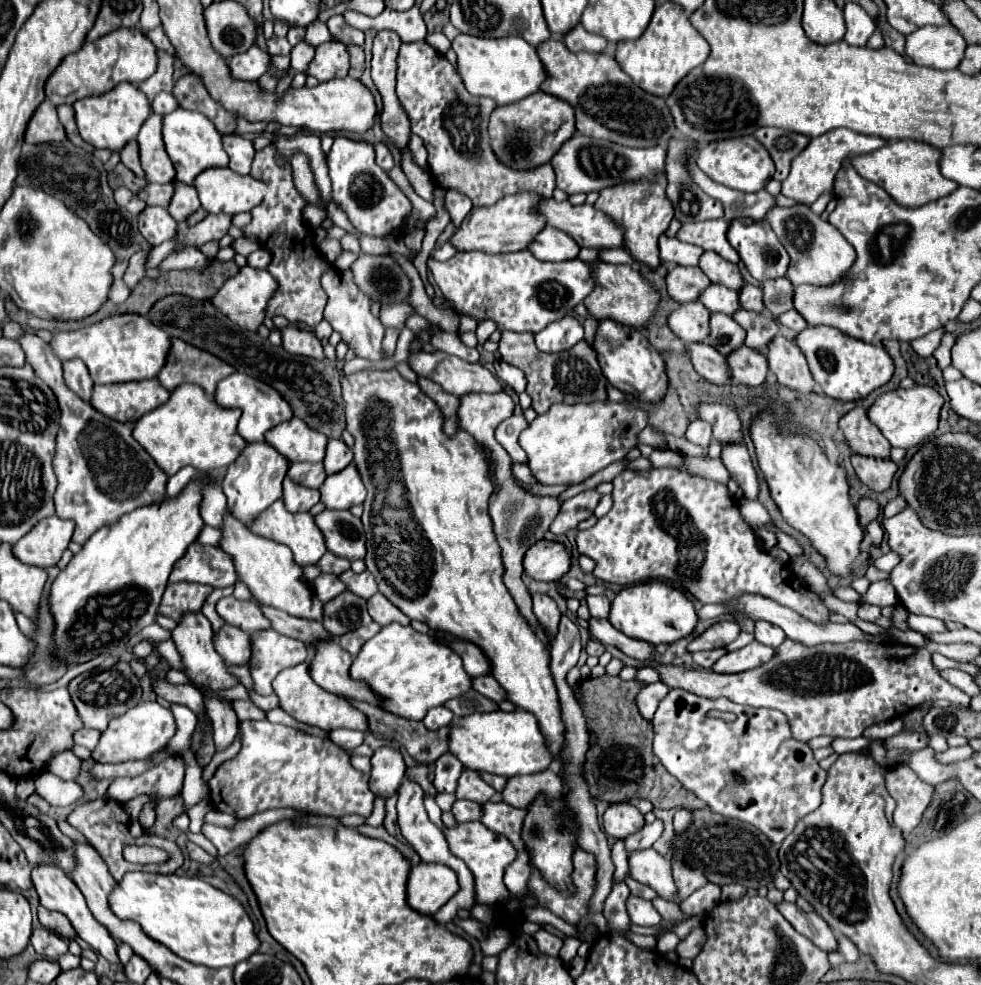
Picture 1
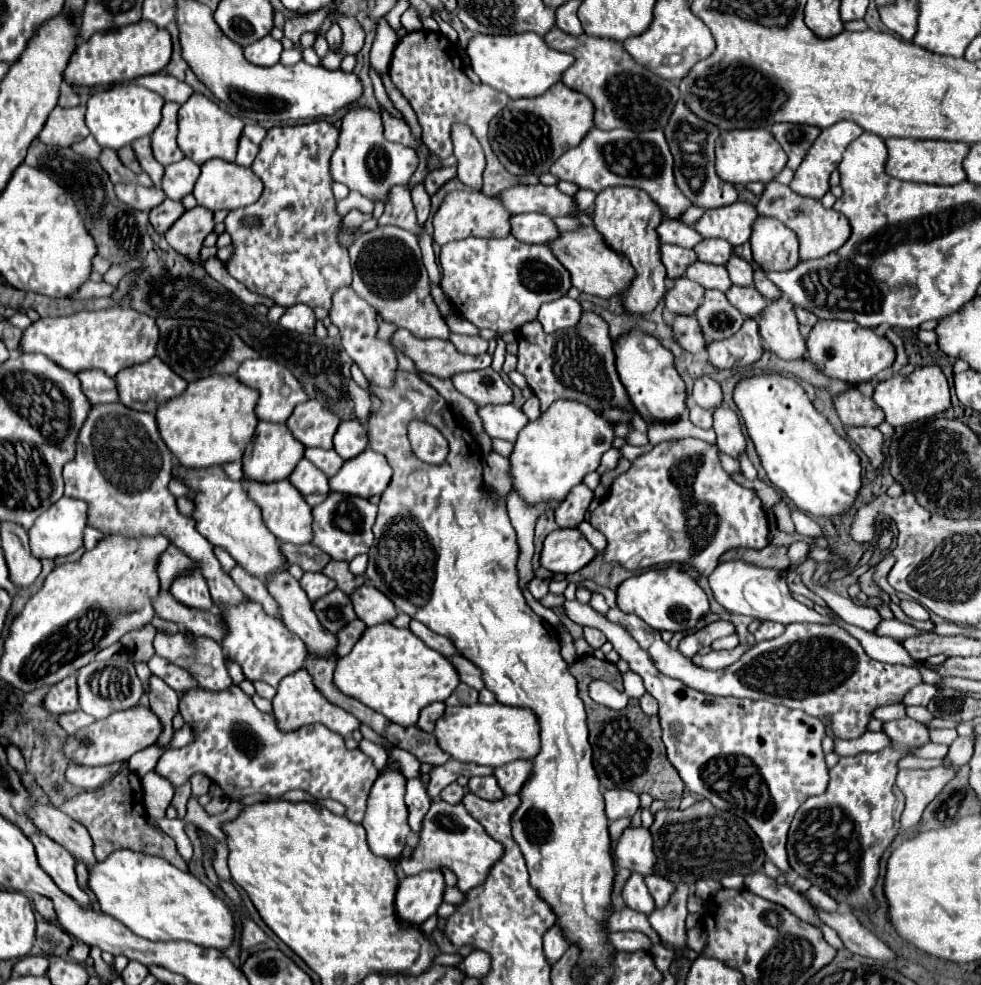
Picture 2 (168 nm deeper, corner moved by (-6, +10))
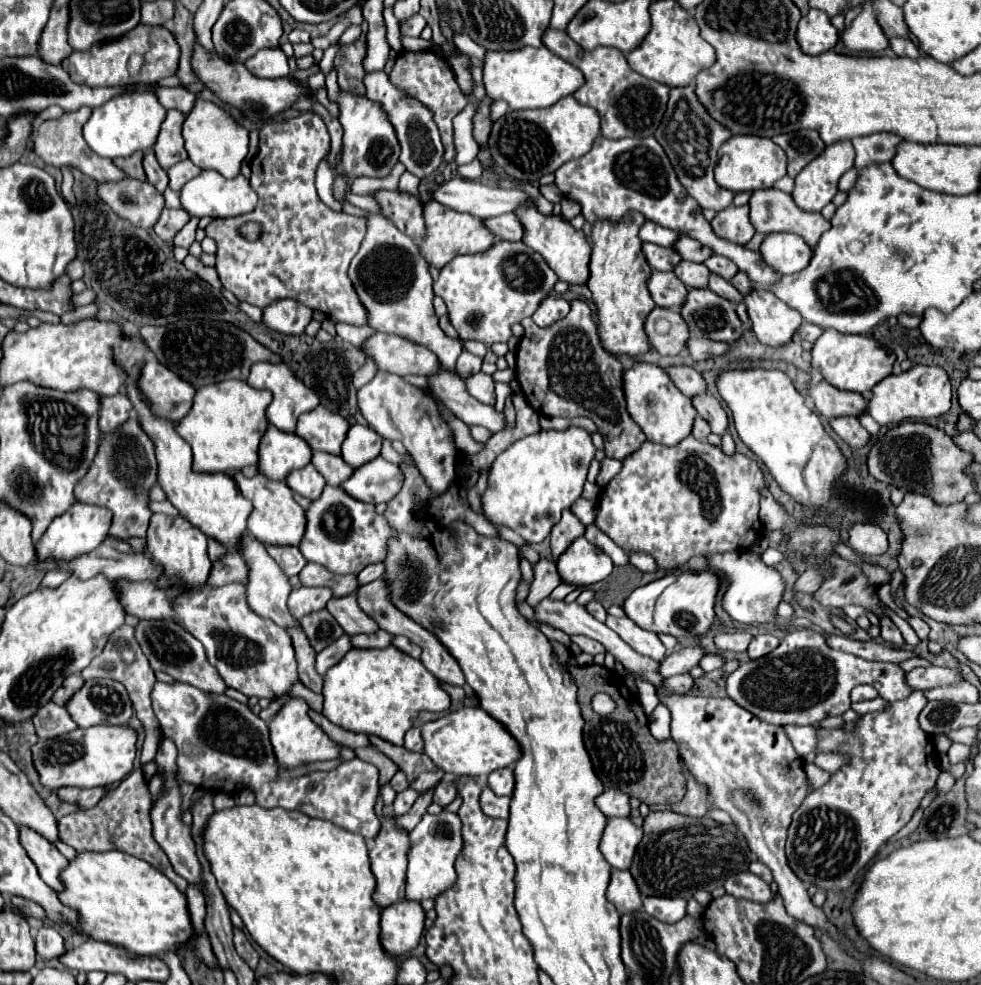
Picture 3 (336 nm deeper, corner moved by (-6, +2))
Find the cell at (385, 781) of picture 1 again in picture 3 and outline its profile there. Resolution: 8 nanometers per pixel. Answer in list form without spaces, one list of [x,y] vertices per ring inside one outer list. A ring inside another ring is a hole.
[[[382,816],[380,830],[374,838],[374,848],[370,850],[370,868],[376,876],[376,902],[386,908],[392,902],[398,902],[404,898],[404,880],[406,880],[406,864],[408,864],[408,852],[410,852],[410,840],[408,832],[402,830],[396,824],[396,816]]]

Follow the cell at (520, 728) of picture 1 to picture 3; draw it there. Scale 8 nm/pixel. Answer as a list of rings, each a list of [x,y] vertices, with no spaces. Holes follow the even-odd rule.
[[[460,708],[456,712],[444,714],[438,720],[422,724],[424,752],[432,762],[452,776],[480,776],[494,770],[514,766],[520,758],[520,746],[516,738],[482,708]]]

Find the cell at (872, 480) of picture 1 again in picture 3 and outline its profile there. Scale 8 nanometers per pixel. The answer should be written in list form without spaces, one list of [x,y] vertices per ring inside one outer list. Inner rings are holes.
[[[834,418],[830,420],[830,426],[852,448],[862,448],[870,442],[870,434],[862,428],[856,418]]]

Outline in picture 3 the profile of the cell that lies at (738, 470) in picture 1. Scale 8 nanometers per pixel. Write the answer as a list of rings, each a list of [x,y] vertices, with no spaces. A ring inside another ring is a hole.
[[[710,394],[696,396],[696,398],[692,398],[692,404],[694,404],[696,412],[710,424],[714,434],[724,436],[728,432],[728,416],[714,396],[710,396]]]

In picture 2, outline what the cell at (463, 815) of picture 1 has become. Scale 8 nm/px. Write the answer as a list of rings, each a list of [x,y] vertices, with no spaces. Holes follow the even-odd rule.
[[[452,782],[452,784],[448,784],[448,786],[440,792],[440,798],[442,798],[444,802],[448,802],[448,804],[458,804],[464,794],[466,794],[466,790],[464,790],[460,784]]]

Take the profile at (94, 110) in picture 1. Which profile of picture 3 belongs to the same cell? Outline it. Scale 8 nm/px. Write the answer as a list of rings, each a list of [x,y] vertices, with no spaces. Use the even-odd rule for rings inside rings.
[[[134,92],[134,94],[122,94],[100,108],[92,110],[90,120],[84,124],[84,140],[88,146],[104,158],[118,158],[118,156],[130,156],[136,150],[148,150],[156,144],[160,124],[166,118],[164,106],[156,100],[152,92]]]

